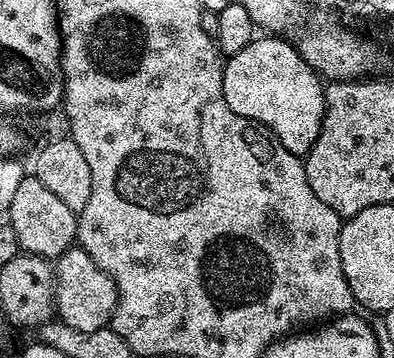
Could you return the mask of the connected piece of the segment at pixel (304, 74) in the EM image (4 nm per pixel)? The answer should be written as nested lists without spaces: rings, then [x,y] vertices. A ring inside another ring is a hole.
[[[260,36],[242,48],[242,52],[231,55],[224,62],[222,92],[226,104],[230,104],[238,116],[251,118],[290,153],[307,155],[308,149],[318,140],[324,119],[324,86],[320,75],[310,68],[308,61],[291,41],[280,36]]]

